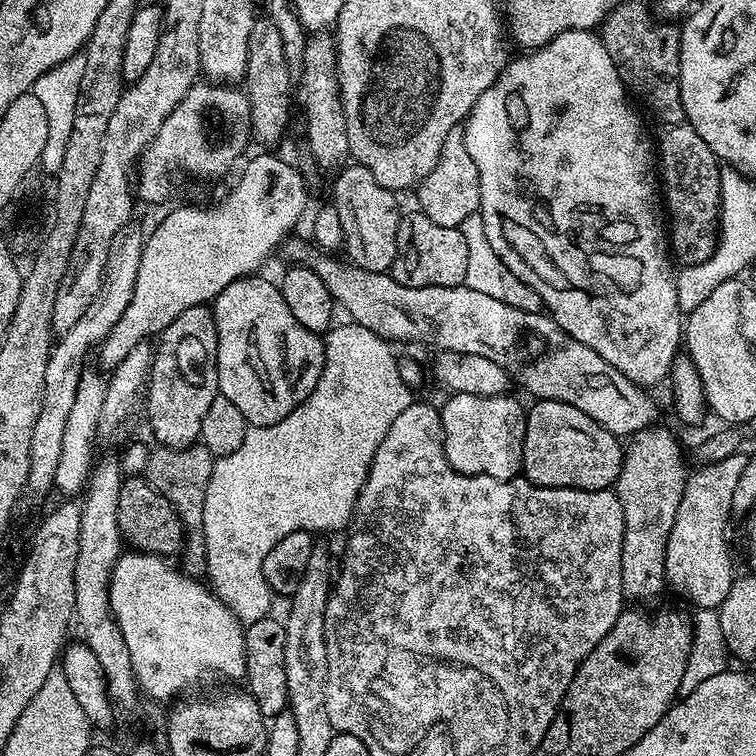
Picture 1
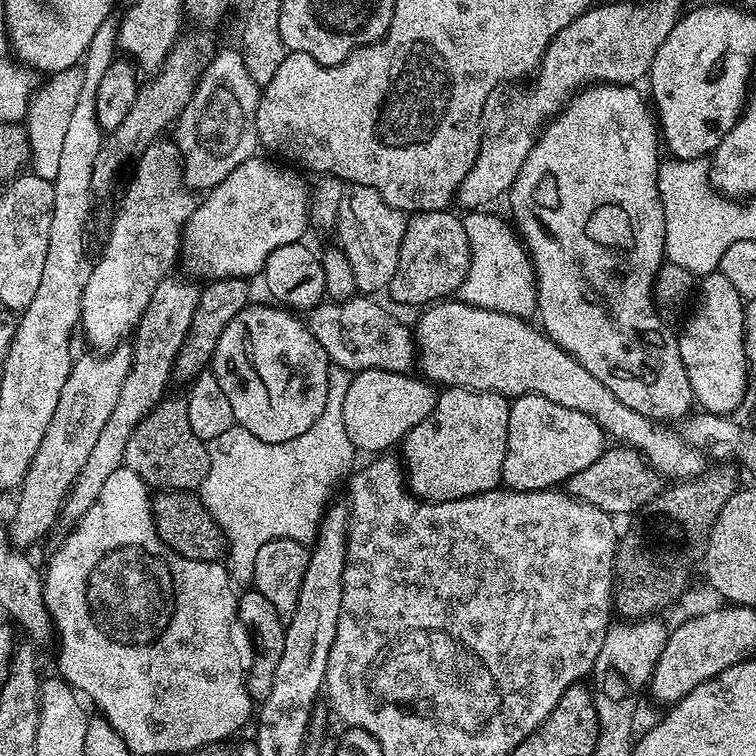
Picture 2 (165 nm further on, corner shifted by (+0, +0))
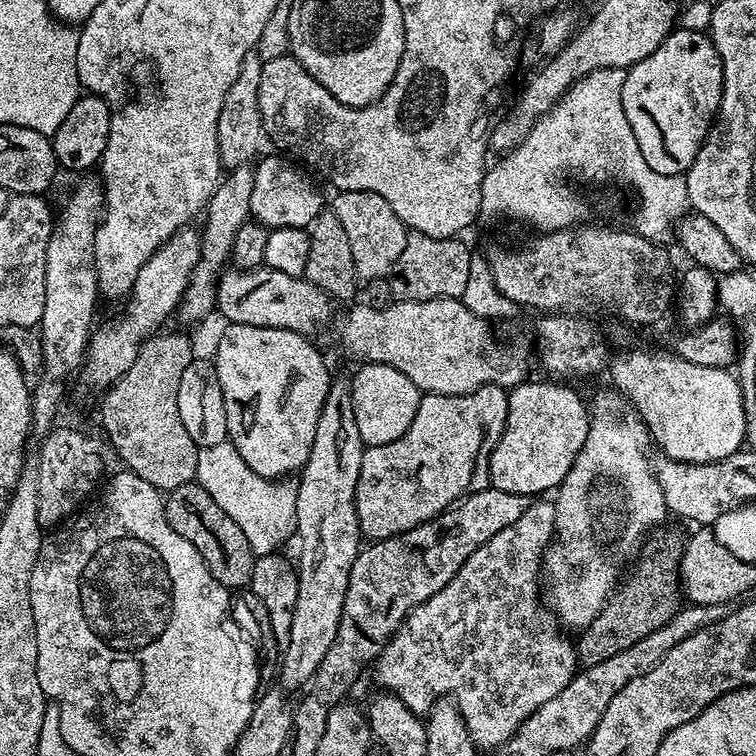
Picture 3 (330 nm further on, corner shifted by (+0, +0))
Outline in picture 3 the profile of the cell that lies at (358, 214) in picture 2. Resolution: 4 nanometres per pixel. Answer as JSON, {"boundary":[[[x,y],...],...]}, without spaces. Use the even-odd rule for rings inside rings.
{"boundary":[[[373,192],[335,193],[336,201],[331,201],[331,211],[336,213],[338,222],[346,230],[346,238],[350,238],[350,251],[354,253],[354,266],[357,277],[364,280],[380,280],[391,277],[392,267],[398,262],[402,249],[408,241],[409,228],[404,225],[390,210],[390,202]]]}

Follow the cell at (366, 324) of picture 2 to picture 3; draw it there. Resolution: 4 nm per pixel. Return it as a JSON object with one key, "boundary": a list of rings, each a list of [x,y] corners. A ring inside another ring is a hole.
{"boundary":[[[232,266],[221,272],[216,282],[215,311],[221,312],[228,324],[290,330],[311,337],[312,332],[327,326],[328,319],[330,324],[333,319],[332,307],[334,304],[328,292],[314,286],[314,282],[304,279],[303,276],[282,274],[282,270],[274,270],[267,266]]]}

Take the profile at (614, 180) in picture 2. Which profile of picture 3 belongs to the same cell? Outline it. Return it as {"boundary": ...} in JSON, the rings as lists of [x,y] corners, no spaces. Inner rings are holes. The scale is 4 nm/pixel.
{"boundary":[[[632,348],[613,359],[610,373],[615,389],[628,398],[640,419],[648,428],[648,435],[663,455],[687,464],[718,462],[745,447],[746,422],[739,379],[729,369],[694,366],[682,357],[668,352],[651,352],[648,348]]]}

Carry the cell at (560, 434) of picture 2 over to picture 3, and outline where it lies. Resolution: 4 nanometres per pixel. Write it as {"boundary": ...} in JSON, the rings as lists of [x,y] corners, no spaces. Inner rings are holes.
{"boundary":[[[532,378],[525,383],[517,384],[508,392],[506,426],[502,430],[502,438],[498,442],[498,446],[494,446],[494,450],[490,454],[488,482],[491,487],[506,490],[511,494],[536,498],[559,488],[561,482],[566,478],[566,474],[570,474],[574,460],[578,458],[578,452],[582,450],[582,444],[586,442],[590,408],[586,400],[584,402],[574,389],[564,385],[567,383],[548,380]]]}

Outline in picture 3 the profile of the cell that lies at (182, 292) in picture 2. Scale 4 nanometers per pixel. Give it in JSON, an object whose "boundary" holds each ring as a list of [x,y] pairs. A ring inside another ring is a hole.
{"boundary":[[[241,166],[231,169],[221,179],[218,190],[210,198],[202,216],[204,228],[202,227],[200,232],[200,261],[192,271],[192,277],[188,280],[178,309],[178,316],[188,324],[196,324],[208,315],[213,315],[216,307],[216,282],[229,263],[234,246],[234,234],[238,234],[240,227],[250,220],[250,194],[254,194],[254,171],[251,167]]]}

